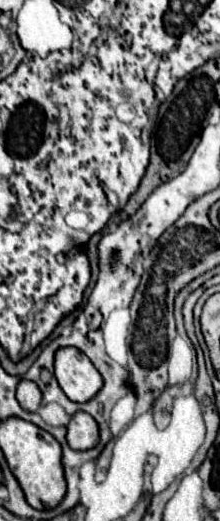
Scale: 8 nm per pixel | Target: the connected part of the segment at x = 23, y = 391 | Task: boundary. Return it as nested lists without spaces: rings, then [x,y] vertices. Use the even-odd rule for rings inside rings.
[[[20,381],[18,391],[16,391],[16,399],[18,399],[18,403],[20,403],[20,407],[24,411],[34,413],[40,407],[42,393],[40,393],[40,389],[38,389],[36,383],[32,383],[32,381]]]

